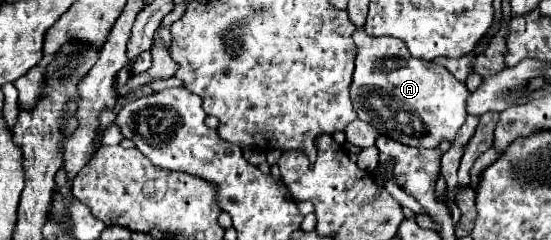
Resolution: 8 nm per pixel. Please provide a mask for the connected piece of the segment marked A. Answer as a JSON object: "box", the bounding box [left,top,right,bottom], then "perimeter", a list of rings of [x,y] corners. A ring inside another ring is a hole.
{"box":[350,27,468,149],"perimeter":[[[362,27],[352,37],[358,53],[350,95],[358,119],[368,121],[382,135],[408,147],[436,149],[442,141],[454,145],[456,133],[466,121],[468,87],[454,79],[446,67],[414,59],[400,39],[370,37]]]}

